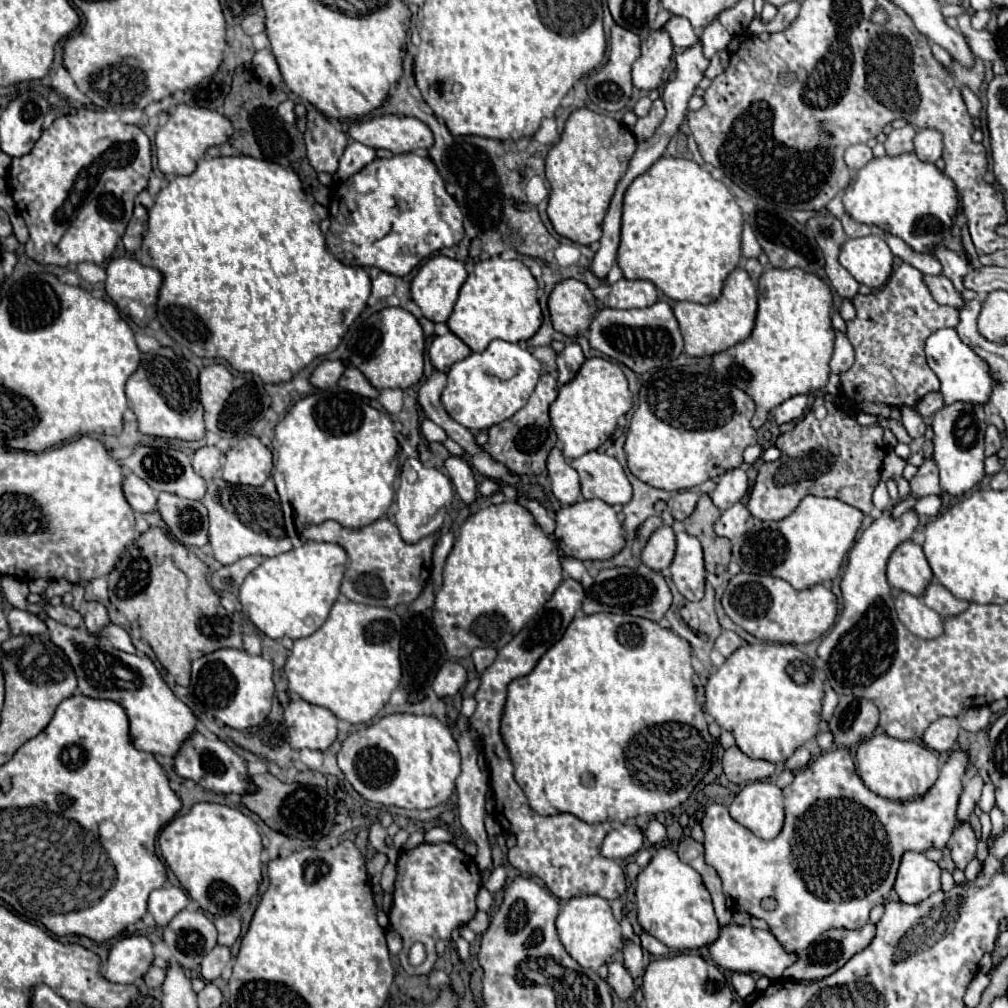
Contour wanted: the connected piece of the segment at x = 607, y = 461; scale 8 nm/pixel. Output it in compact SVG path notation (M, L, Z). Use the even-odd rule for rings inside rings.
M589 451L573 459L571 467L579 473L583 499L601 499L609 505L625 505L631 501L633 487L615 457Z

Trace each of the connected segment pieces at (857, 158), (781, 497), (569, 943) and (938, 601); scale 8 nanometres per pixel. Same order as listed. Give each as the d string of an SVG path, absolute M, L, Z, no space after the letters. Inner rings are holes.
M853 145L845 151L845 163L849 165L851 171L861 169L865 163L869 163L873 159L873 153L867 145Z
M817 397L813 409L795 425L793 431L781 433L777 437L777 443L781 443L781 459L775 463L763 463L757 475L757 483L751 491L747 509L751 511L753 517L761 519L761 521L771 521L771 519L785 519L787 515L791 515L797 505L801 503L803 497L807 495L817 495L817 497L833 497L839 499L847 505L857 507L859 511L863 511L865 515L869 515L873 511L873 489L877 487L879 479L881 479L881 465L883 459L887 455L887 447L883 443L883 427L863 427L859 425L853 417L849 417L843 409L839 409L837 405L833 405L831 401L827 401L825 397ZM817 405L827 407L827 417L825 419L817 419L813 409Z
M599 895L573 897L563 903L561 913L557 917L557 933L567 953L585 969L597 971L621 949L621 927L615 921L609 903Z
M931 581L931 585L927 587L925 595L923 595L923 601L927 607L931 607L933 611L937 611L941 617L955 617L959 613L963 613L969 603L967 601L961 601L957 597L953 597L939 581Z

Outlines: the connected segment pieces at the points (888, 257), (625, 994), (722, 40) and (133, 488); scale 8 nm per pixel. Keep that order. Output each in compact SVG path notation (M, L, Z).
M877 235L849 239L841 249L839 261L861 285L871 289L883 287L893 271L893 253Z
M613 961L609 963L609 975L607 975L607 983L609 987L617 993L617 997L621 1001L627 1001L633 991L635 991L635 983L633 983L633 977L629 975L629 971L623 967L623 963L619 961Z
M715 19L709 27L705 27L703 35L701 35L701 45L703 45L703 55L707 59L711 59L715 53L719 53L721 49L725 49L729 45L733 37L729 35L729 31Z
M127 473L125 481L123 481L123 491L125 497L129 501L129 505L137 511L137 513L153 513L155 505L157 505L157 497L153 493L153 489L137 475Z

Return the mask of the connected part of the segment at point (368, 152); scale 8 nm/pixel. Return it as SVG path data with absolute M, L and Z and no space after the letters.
M353 141L351 145L347 145L341 161L339 161L339 169L333 175L337 181L345 181L347 177L355 175L357 171L361 171L361 167L369 165L375 159L375 149Z

